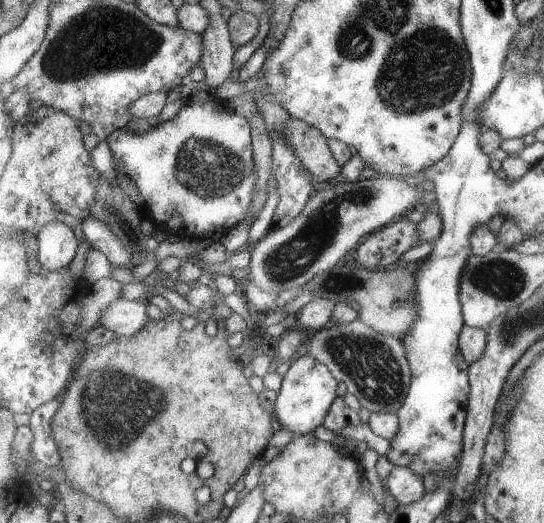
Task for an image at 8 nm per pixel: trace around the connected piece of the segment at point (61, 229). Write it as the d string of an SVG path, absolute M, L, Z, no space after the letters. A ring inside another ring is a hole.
M49 223L37 238L40 246L38 260L45 271L67 269L79 252L80 240L66 224Z

